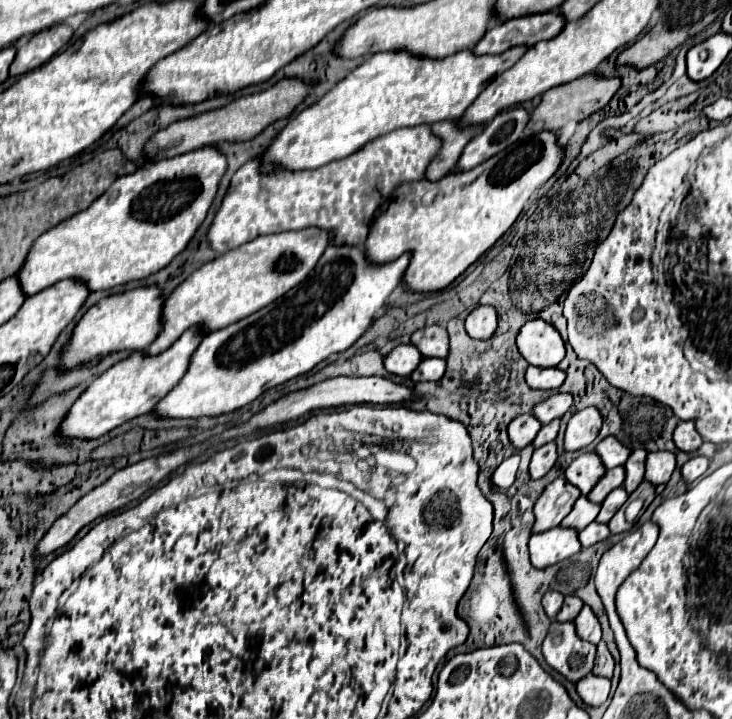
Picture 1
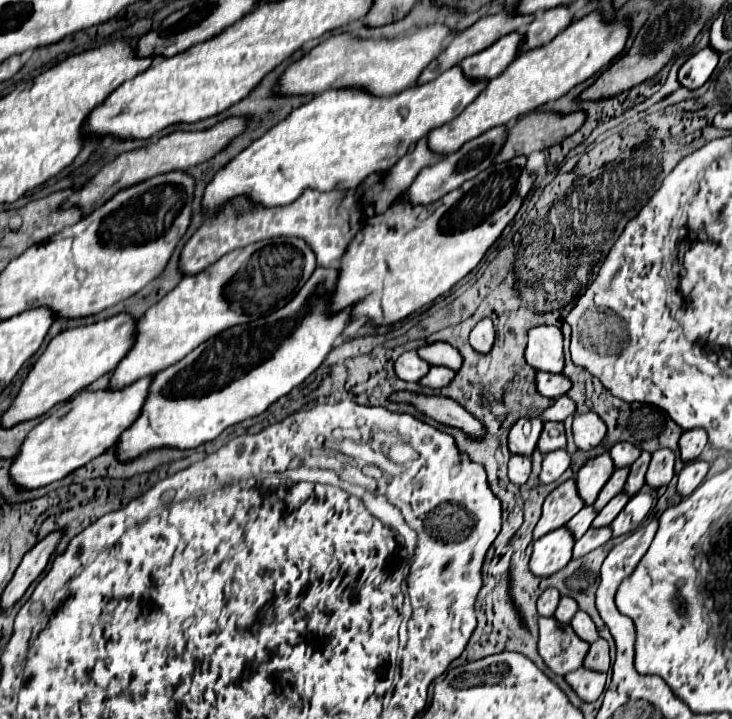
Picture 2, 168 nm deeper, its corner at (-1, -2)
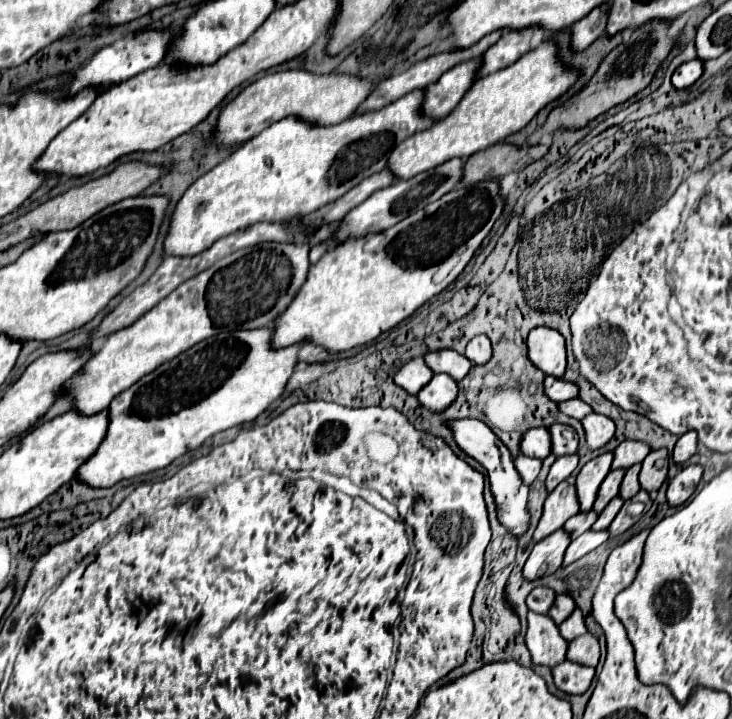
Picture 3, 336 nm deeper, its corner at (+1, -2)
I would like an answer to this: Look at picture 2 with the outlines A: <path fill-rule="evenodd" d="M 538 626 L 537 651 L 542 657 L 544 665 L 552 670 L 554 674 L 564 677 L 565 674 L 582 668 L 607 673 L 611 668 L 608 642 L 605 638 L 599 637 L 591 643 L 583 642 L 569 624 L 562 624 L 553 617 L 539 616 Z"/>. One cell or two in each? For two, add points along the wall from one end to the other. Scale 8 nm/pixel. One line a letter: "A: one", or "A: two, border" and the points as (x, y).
A: two, border (589, 643), (582, 661), (583, 667)

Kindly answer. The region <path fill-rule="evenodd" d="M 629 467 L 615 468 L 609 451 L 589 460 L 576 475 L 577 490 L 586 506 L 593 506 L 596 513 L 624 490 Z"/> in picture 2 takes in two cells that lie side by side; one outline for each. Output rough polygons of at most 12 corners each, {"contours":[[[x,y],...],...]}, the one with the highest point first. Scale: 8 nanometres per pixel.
{"contours":[[[609,451],[589,457],[575,479],[584,505],[593,506],[609,482]],[[629,467],[614,469],[593,504],[596,513],[623,492]]]}

